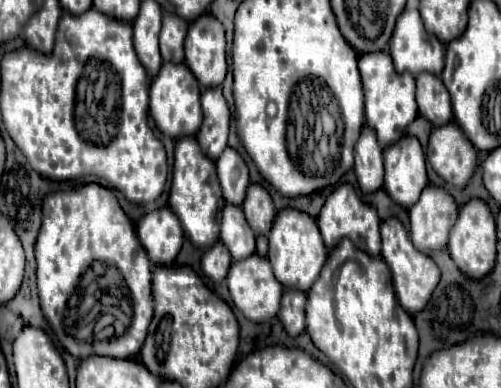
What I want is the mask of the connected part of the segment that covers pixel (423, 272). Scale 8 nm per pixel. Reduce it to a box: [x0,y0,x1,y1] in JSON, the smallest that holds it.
[380,216,440,314]

